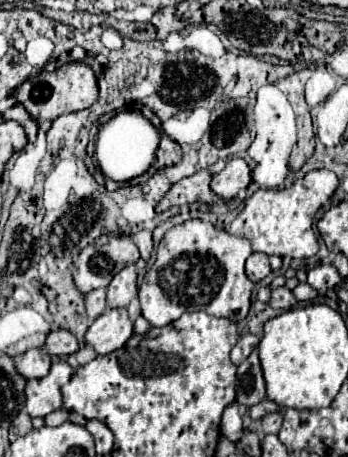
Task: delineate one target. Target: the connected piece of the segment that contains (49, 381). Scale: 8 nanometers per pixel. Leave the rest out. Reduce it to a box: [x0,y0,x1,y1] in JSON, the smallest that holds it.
[26,361,74,417]

